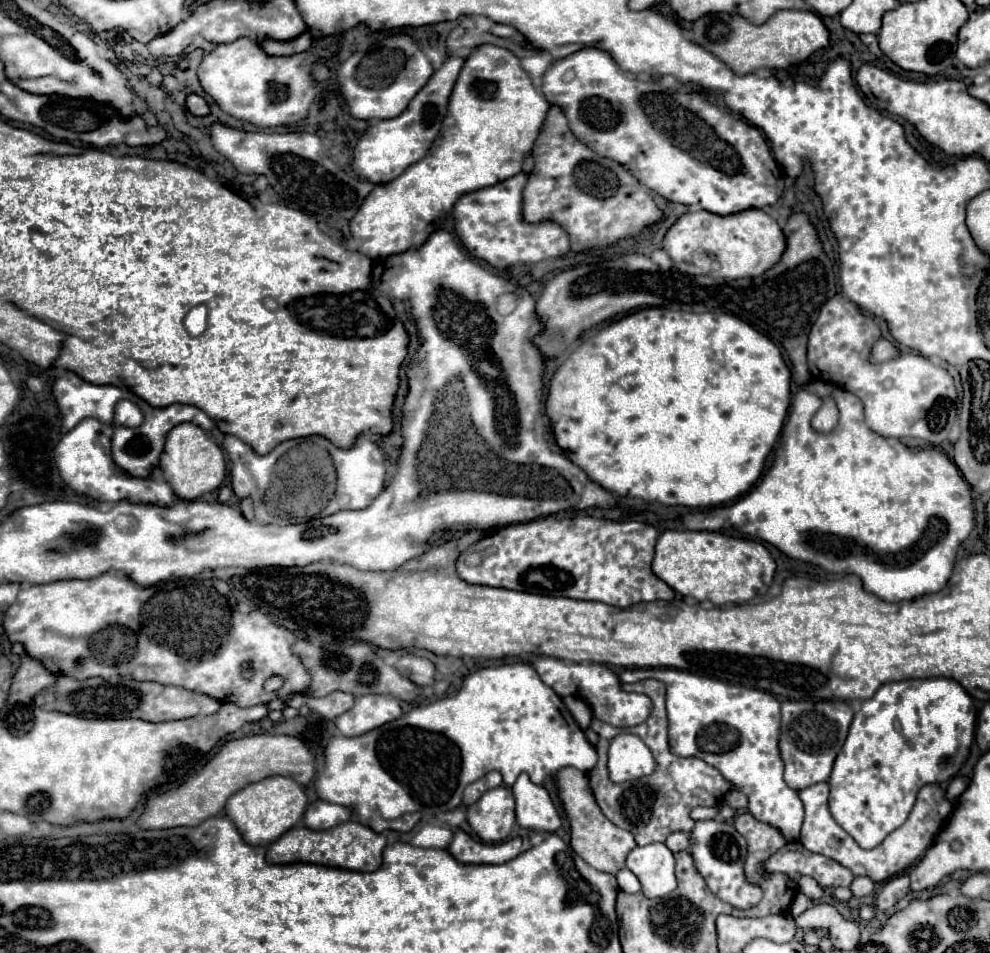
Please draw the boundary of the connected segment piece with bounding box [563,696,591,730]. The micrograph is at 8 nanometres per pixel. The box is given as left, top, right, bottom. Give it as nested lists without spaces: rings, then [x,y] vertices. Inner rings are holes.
[[[567,696],[567,698],[563,698],[563,702],[569,708],[569,712],[575,716],[577,724],[583,730],[587,730],[589,724],[591,724],[591,710],[589,710],[589,706],[583,700],[579,700],[577,696]]]

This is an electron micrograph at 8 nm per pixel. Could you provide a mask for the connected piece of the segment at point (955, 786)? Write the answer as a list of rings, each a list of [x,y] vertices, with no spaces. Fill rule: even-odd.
[[[953,778],[953,780],[947,784],[945,794],[947,794],[947,796],[959,796],[965,786],[967,786],[967,778]]]

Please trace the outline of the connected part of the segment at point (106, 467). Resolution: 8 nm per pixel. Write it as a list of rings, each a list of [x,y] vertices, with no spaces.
[[[87,418],[59,440],[59,444],[55,446],[55,464],[65,484],[71,486],[71,490],[101,502],[115,504],[115,502],[129,500],[131,504],[145,504],[145,506],[163,506],[163,508],[173,506],[175,494],[167,482],[155,482],[151,478],[143,478],[143,480],[133,478],[113,464],[109,454],[111,434],[113,434],[111,426],[101,424],[95,418]]]

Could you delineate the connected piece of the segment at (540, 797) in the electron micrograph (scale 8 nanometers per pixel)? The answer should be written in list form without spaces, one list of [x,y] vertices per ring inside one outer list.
[[[521,774],[511,790],[515,796],[515,814],[519,826],[545,832],[555,832],[561,826],[561,818],[551,796],[543,786],[533,784],[527,774]]]

